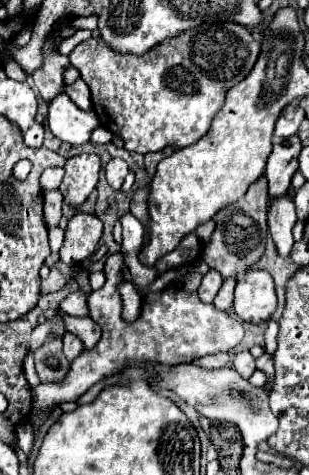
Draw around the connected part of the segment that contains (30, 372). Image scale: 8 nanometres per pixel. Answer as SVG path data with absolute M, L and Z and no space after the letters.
M29 352L23 362L23 372L31 387L35 387L41 383L35 369L33 352Z

